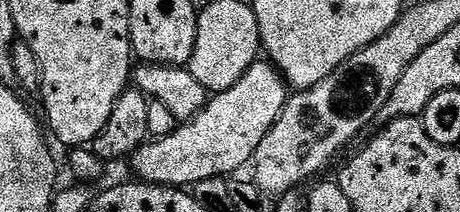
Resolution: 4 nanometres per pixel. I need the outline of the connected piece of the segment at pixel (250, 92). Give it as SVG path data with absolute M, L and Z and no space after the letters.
M259 60L248 68L248 72L232 88L213 95L206 107L189 122L183 122L168 136L142 143L142 147L132 156L132 170L143 183L175 188L193 188L200 180L234 176L241 166L249 167L254 161L254 153L269 130L276 124L288 99L288 83L273 62Z

